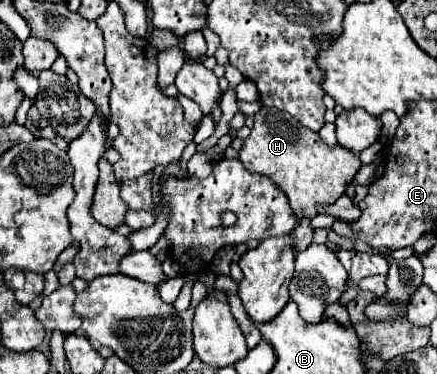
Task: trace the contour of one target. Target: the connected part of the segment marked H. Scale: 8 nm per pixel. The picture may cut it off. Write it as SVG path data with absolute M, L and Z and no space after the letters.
M262 106L262 110L254 116L254 128L244 140L240 162L246 166L246 170L268 176L286 194L296 220L312 220L318 204L336 202L362 166L354 152L342 146L330 148L320 140L318 134L296 122L296 118L290 114L266 106Z

